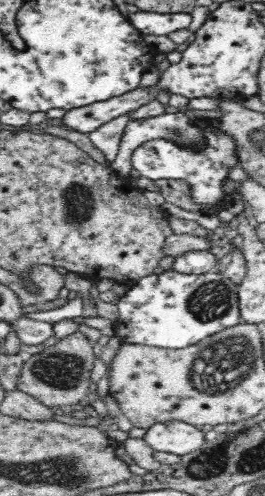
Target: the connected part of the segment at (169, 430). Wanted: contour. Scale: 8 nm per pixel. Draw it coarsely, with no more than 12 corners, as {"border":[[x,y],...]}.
{"border":[[183,421],[151,425],[142,439],[156,452],[178,456],[206,443]]}

